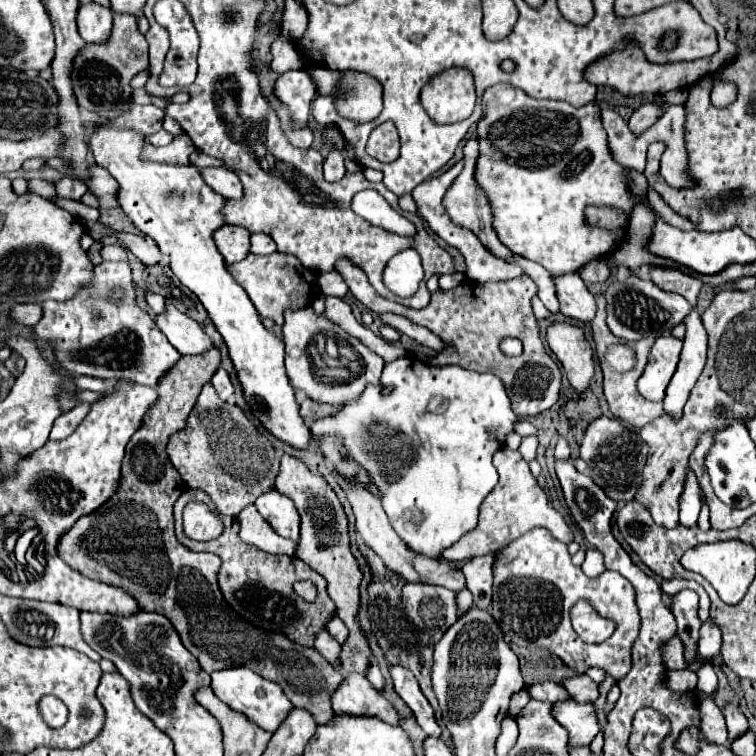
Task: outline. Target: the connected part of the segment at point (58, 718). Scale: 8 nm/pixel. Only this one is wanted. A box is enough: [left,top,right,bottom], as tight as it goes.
[39,696,67,728]

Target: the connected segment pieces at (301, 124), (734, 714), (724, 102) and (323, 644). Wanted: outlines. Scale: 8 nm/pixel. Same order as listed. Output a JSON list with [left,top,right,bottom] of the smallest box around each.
[[273,70,315,130],[723,704,749,742],[711,82,737,106],[315,630,341,666]]

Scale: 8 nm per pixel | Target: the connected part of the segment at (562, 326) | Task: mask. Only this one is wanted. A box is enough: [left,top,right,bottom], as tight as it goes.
[547,322,593,392]

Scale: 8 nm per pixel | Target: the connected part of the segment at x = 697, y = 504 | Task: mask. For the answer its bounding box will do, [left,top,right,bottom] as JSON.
[679,472,701,526]

